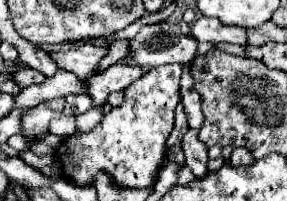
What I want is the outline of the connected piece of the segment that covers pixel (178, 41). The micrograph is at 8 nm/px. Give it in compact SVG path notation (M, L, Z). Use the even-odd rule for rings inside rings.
M159 22L145 26L133 40L129 54L139 66L161 64L189 64L197 58L197 42L181 32L171 22Z

